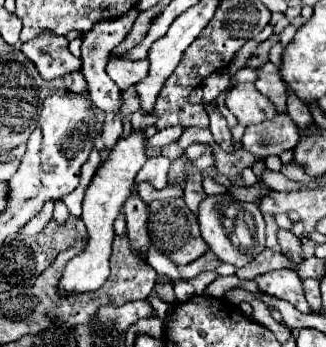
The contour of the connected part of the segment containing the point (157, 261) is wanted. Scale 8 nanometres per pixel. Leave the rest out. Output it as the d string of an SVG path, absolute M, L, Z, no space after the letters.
M149 244L149 248L147 248L147 262L149 262L159 274L167 274L167 276L171 276L173 280L179 278L177 266L175 266L169 258L165 258L161 252L157 252L153 244Z

